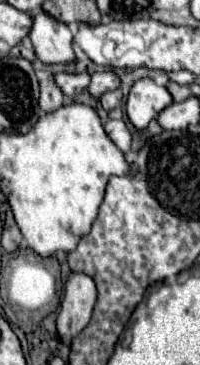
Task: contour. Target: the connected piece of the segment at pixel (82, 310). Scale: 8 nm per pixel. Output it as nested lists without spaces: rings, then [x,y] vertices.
[[[71,273],[65,283],[65,297],[57,317],[57,333],[65,343],[85,329],[97,301],[95,283],[87,273]]]

